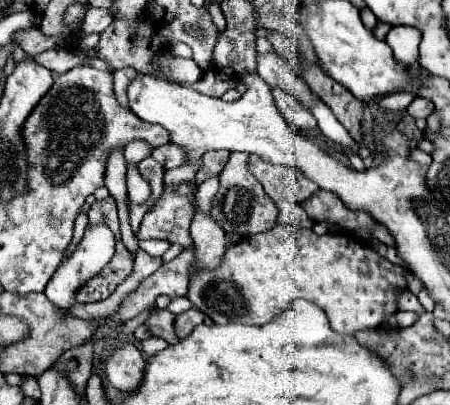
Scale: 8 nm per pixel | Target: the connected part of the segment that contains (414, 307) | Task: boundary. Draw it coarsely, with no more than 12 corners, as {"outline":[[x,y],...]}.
{"outline":[[410,291],[398,297],[400,311],[424,313],[420,301]]}

